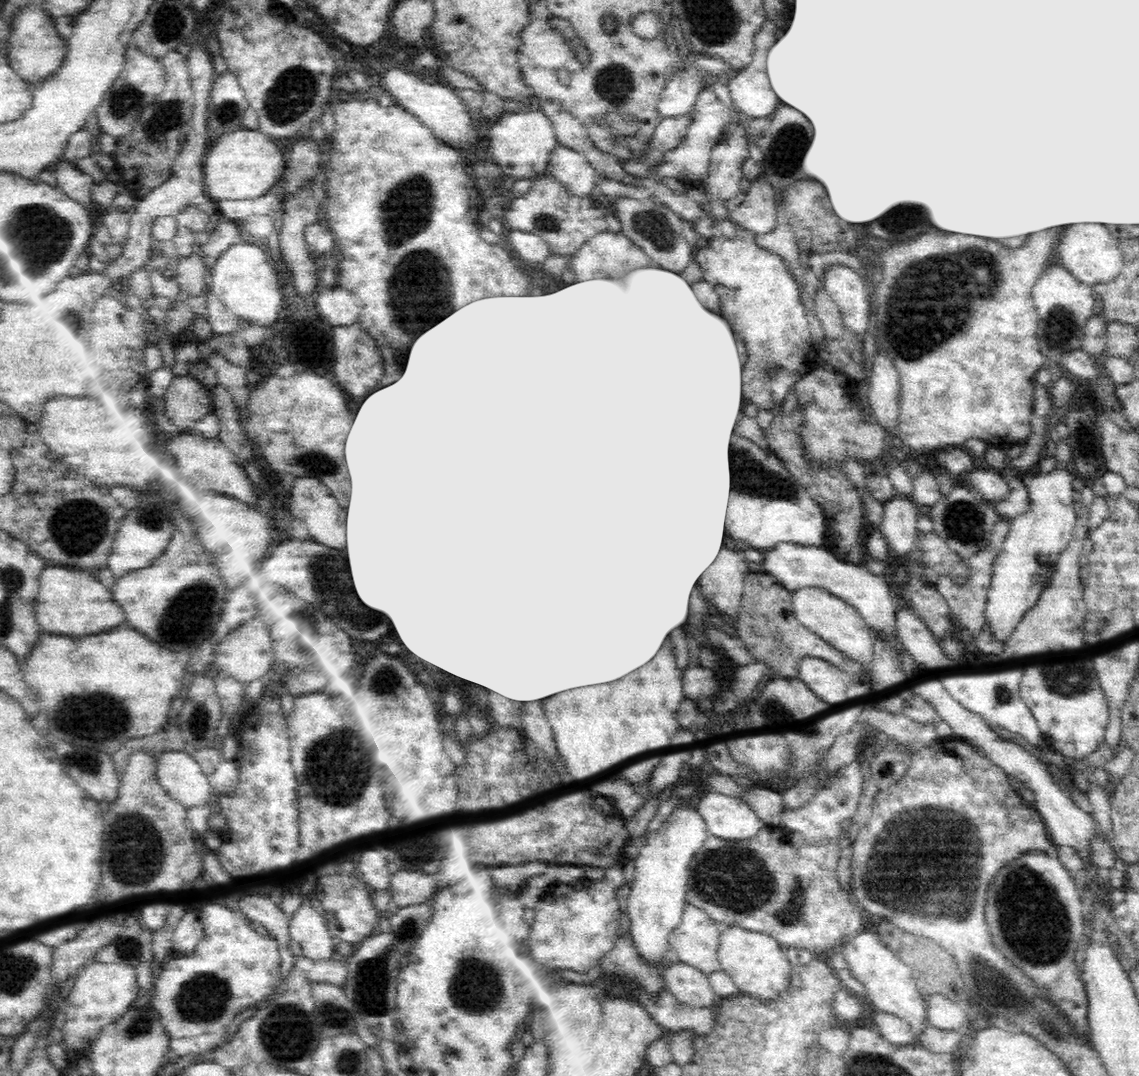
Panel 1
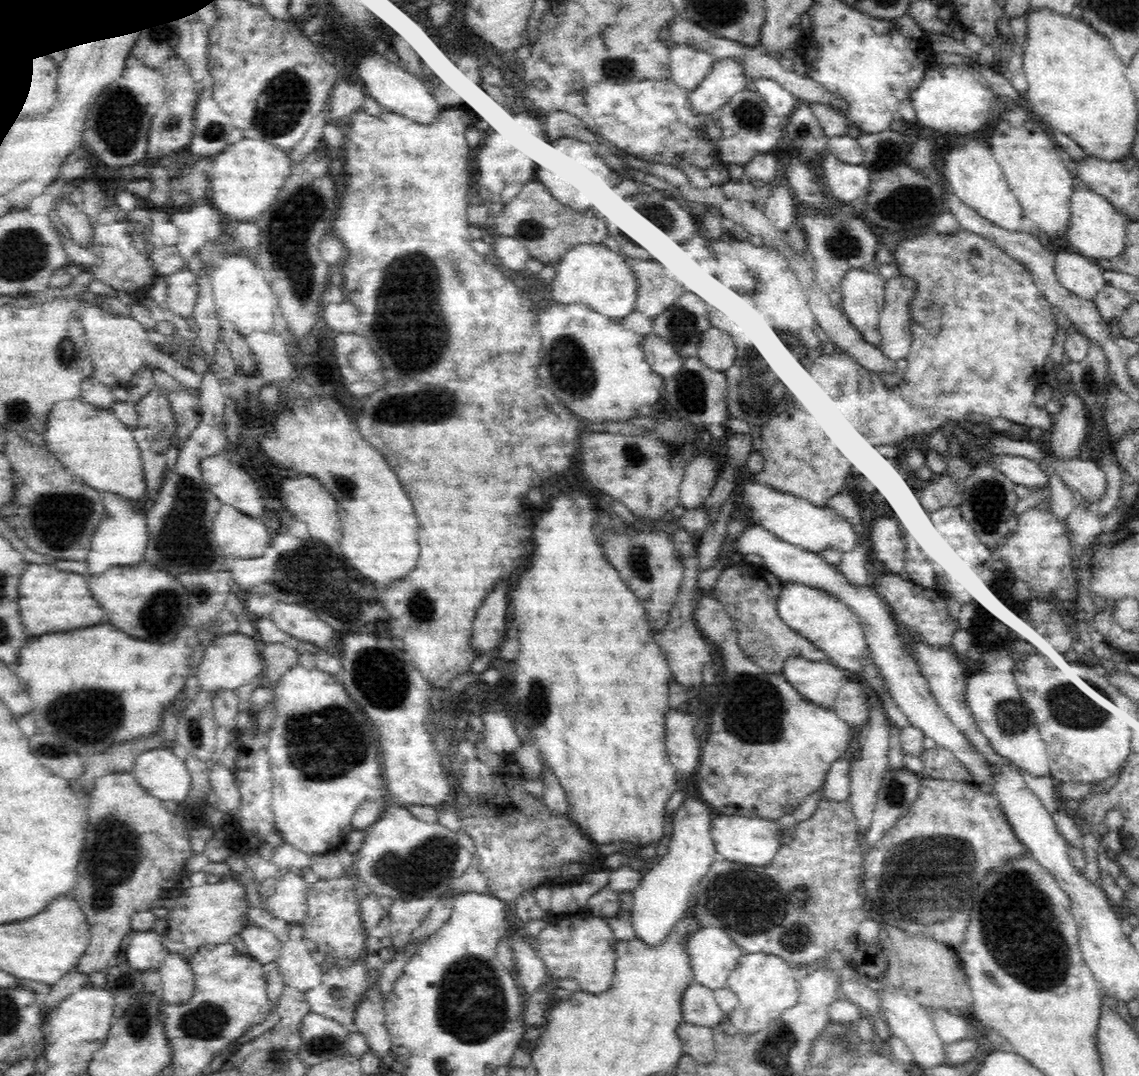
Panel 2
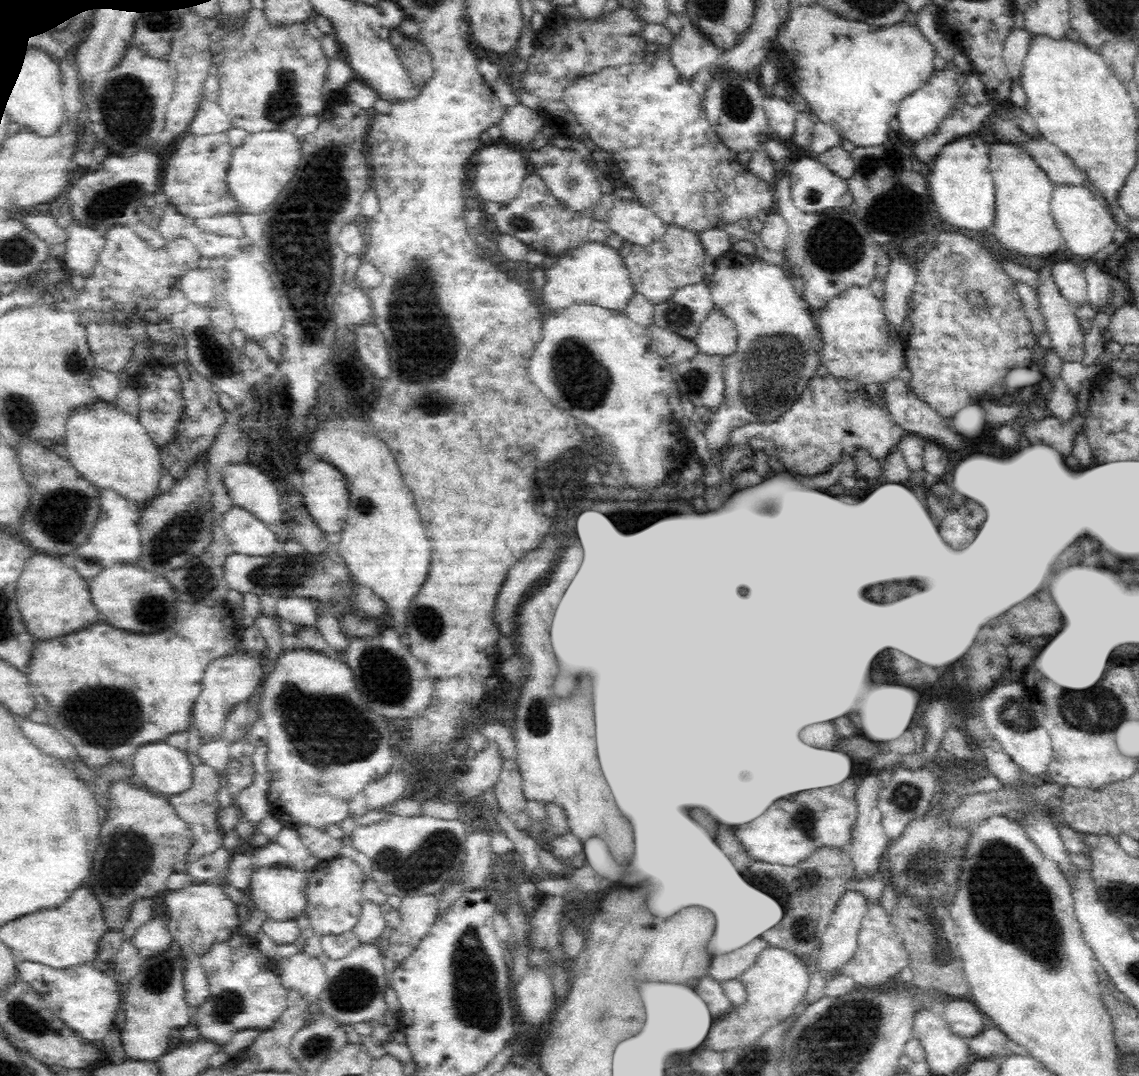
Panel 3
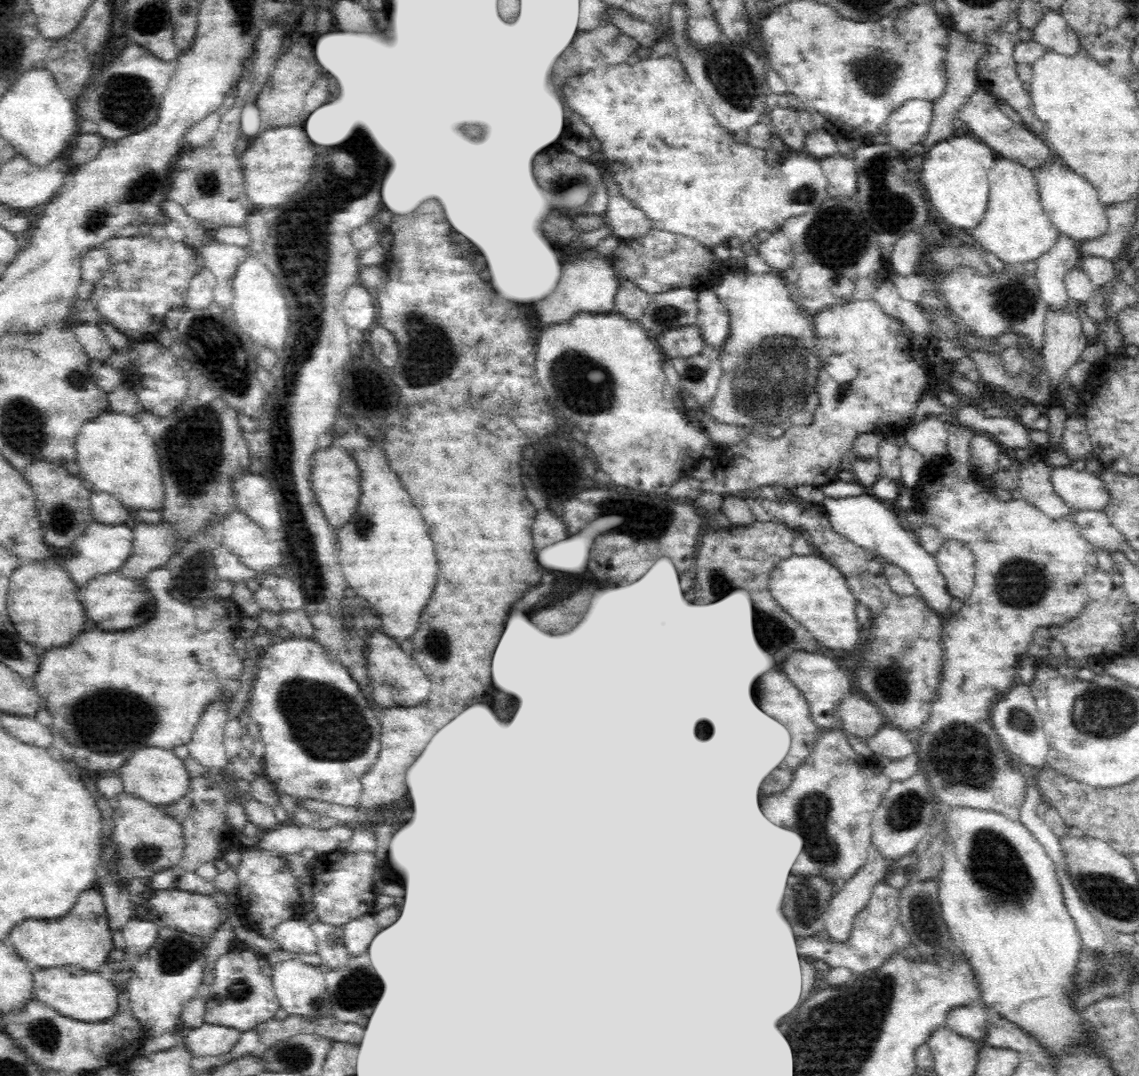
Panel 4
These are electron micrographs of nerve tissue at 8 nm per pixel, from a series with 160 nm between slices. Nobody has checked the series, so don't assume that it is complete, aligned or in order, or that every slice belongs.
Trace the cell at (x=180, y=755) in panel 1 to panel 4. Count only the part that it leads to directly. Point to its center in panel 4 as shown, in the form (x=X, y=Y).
(x=156, y=773)

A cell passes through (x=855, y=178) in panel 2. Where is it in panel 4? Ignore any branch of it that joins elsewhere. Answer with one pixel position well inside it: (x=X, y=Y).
(x=667, y=153)

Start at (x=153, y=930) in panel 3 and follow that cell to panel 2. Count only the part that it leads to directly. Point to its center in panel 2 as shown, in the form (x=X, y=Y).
(x=145, y=949)

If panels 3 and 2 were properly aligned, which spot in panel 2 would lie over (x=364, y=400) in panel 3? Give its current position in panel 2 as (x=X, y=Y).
(x=356, y=408)

